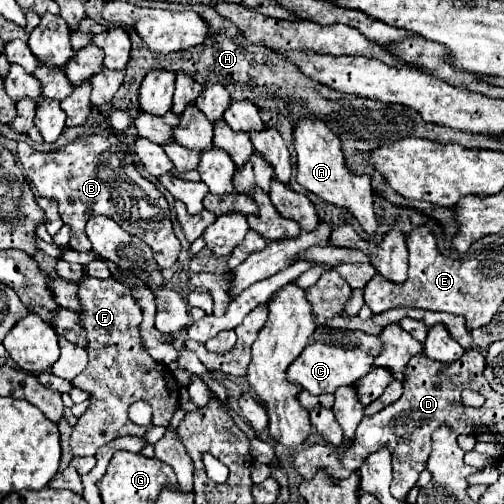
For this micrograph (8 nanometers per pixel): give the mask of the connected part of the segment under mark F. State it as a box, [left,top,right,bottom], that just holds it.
[70,277,180,457]

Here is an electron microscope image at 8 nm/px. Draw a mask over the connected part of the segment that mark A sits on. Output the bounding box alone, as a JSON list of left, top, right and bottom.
[294,119,376,237]

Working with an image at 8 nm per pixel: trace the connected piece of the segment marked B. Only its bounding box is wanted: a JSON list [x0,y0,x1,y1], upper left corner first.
[18,131,180,267]

